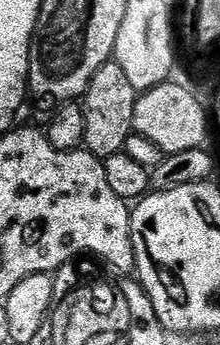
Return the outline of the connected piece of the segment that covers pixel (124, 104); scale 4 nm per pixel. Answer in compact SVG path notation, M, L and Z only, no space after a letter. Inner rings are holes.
M115 60L105 62L103 68L99 68L99 72L95 72L95 76L83 96L84 149L102 160L122 153L127 144L127 136L131 136L135 132L133 117L138 97L139 92L133 81L127 76L127 72L123 72L123 68L119 68L119 64Z

